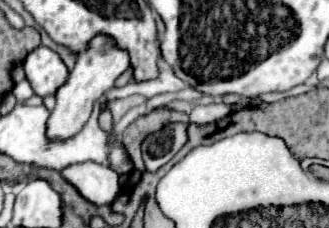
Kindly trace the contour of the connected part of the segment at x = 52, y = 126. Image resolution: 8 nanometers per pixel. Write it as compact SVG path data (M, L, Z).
M95 36L89 44L89 50L81 52L77 56L77 64L71 70L65 86L57 90L57 104L55 110L49 116L49 126L47 126L47 140L51 142L65 142L73 138L89 120L93 104L109 90L113 88L113 82L119 74L123 74L129 68L129 56L123 50L117 50L113 42L107 36Z

